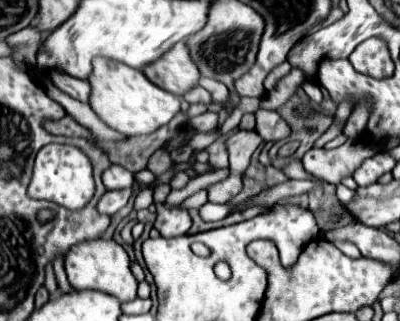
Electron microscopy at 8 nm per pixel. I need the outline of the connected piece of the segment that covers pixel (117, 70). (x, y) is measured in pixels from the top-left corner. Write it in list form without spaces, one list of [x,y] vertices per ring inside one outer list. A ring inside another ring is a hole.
[[[97,58],[93,62],[93,76],[89,76],[89,84],[93,88],[91,108],[103,122],[107,122],[111,128],[119,130],[127,138],[153,134],[161,126],[169,124],[173,116],[181,110],[179,96],[155,86],[141,70],[127,68],[127,64],[115,60]]]

